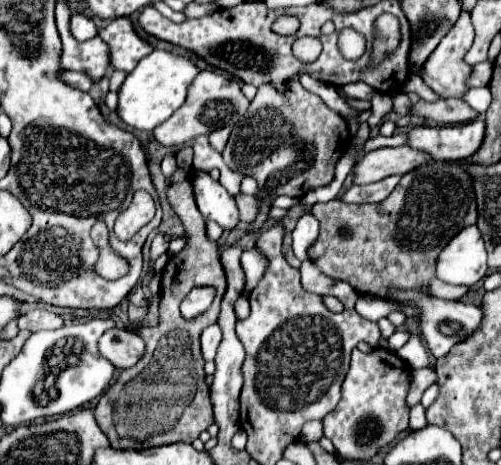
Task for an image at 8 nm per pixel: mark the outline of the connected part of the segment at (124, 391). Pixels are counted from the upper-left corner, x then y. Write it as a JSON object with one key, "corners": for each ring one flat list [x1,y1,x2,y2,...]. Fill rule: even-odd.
{"corners":[[192,181,172,183,168,189,168,201,180,215,188,245,174,257,170,257,162,273,162,301,160,301,160,323,156,327,140,327,138,335,146,341,146,353,138,365,124,369,120,379,100,397,94,415,102,431,106,433,112,449,150,449,170,445,176,441,192,443,208,425,214,423,210,389,204,383,204,359,200,355,200,333,204,327,216,323,220,313,220,301,226,291,226,275,220,263,220,245,206,237,206,219,200,215,194,195],[212,285,216,287,214,303,200,317,188,321,180,315,180,301,192,287]]}

